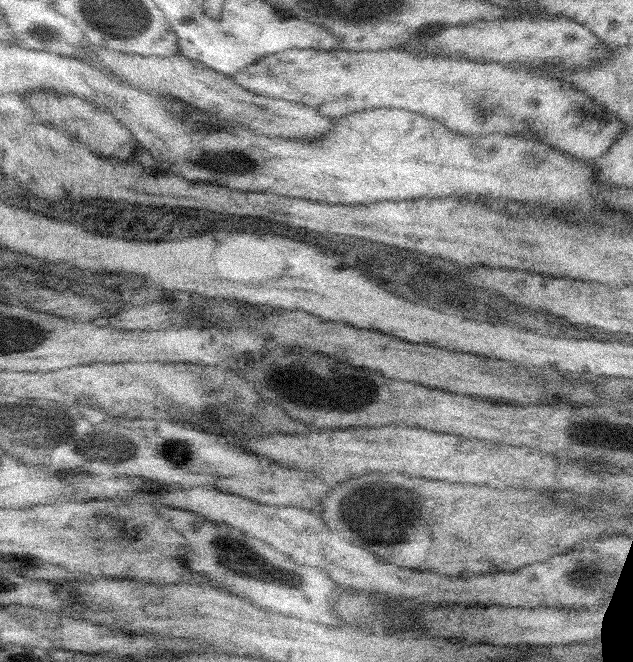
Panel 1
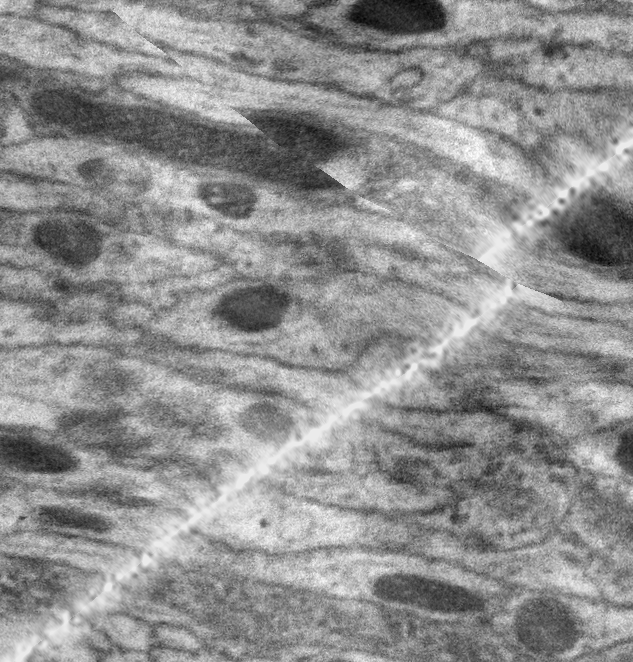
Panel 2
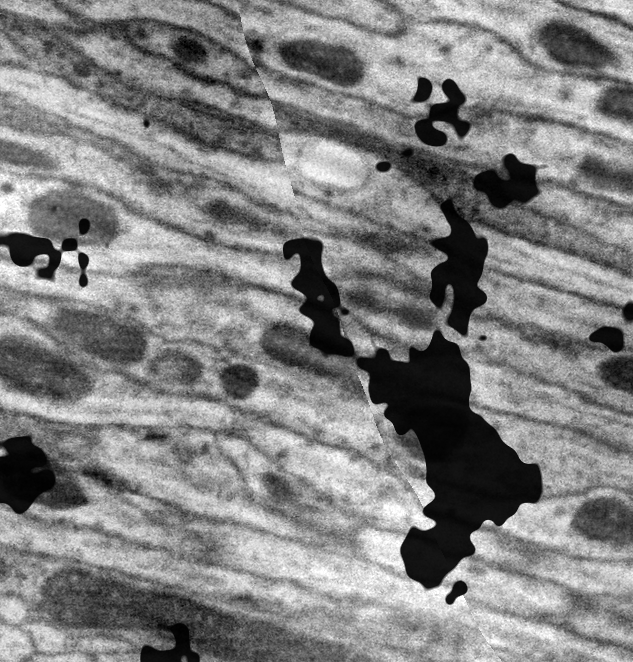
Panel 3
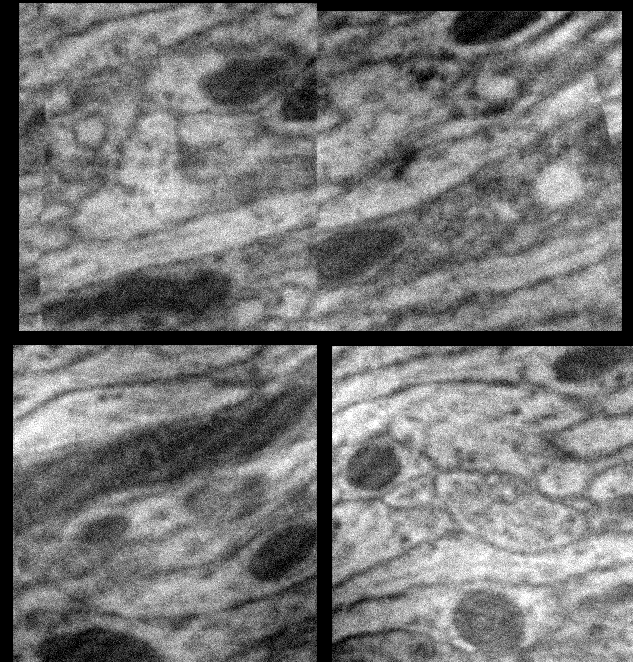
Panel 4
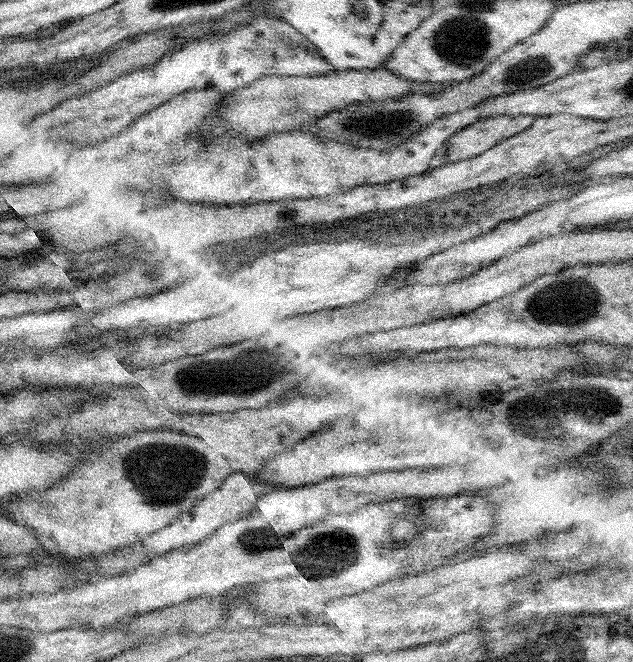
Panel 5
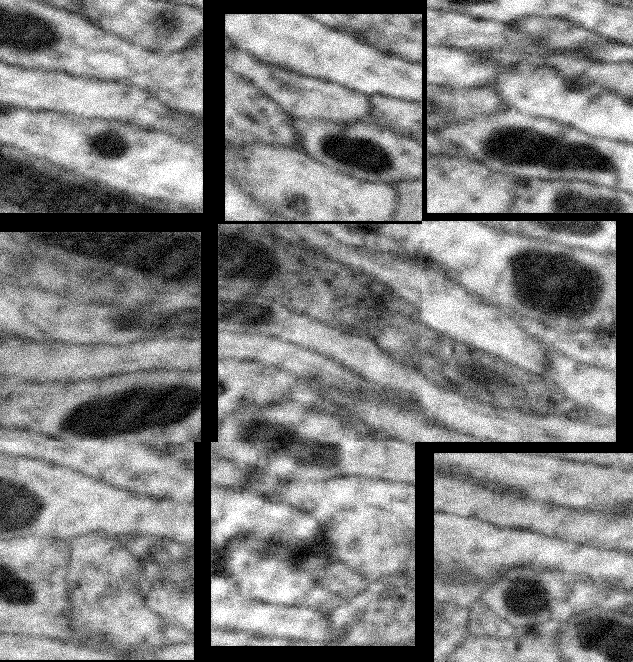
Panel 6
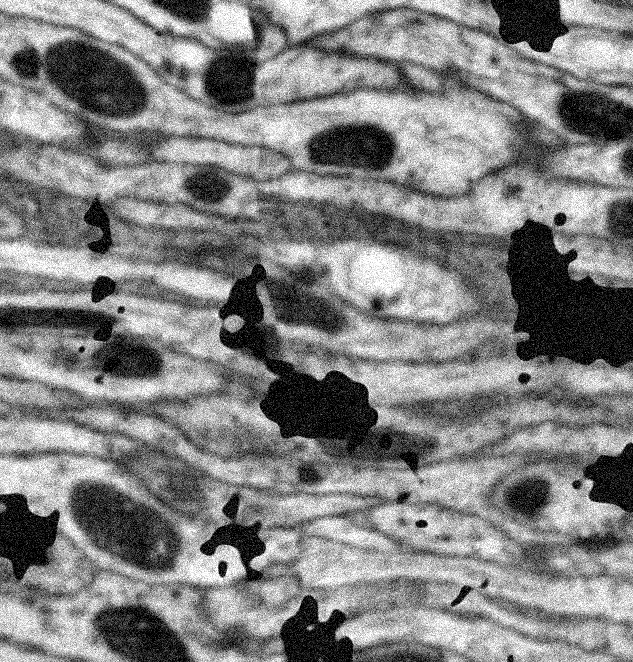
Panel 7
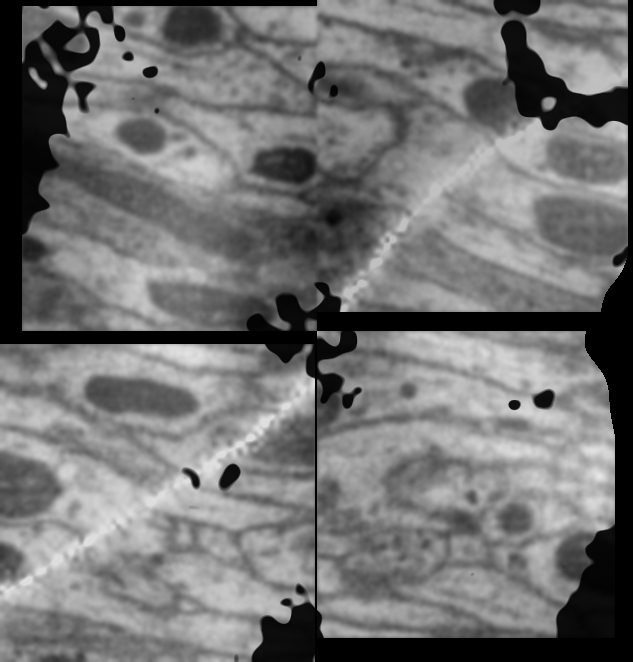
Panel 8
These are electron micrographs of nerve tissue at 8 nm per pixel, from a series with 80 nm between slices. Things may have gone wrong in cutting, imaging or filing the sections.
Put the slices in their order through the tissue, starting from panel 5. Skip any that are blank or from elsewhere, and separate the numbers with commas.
5, 1, 3, 7, 8, 6, 4, 2

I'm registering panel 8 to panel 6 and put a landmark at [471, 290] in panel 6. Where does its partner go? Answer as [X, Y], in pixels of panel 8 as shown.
[506, 226]

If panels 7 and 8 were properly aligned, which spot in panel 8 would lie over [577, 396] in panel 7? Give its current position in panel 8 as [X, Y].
[483, 380]

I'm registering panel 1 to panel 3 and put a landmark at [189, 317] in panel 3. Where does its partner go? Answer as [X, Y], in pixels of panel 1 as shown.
[119, 400]

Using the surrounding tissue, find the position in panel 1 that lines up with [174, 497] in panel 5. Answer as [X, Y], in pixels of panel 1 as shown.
[368, 538]

